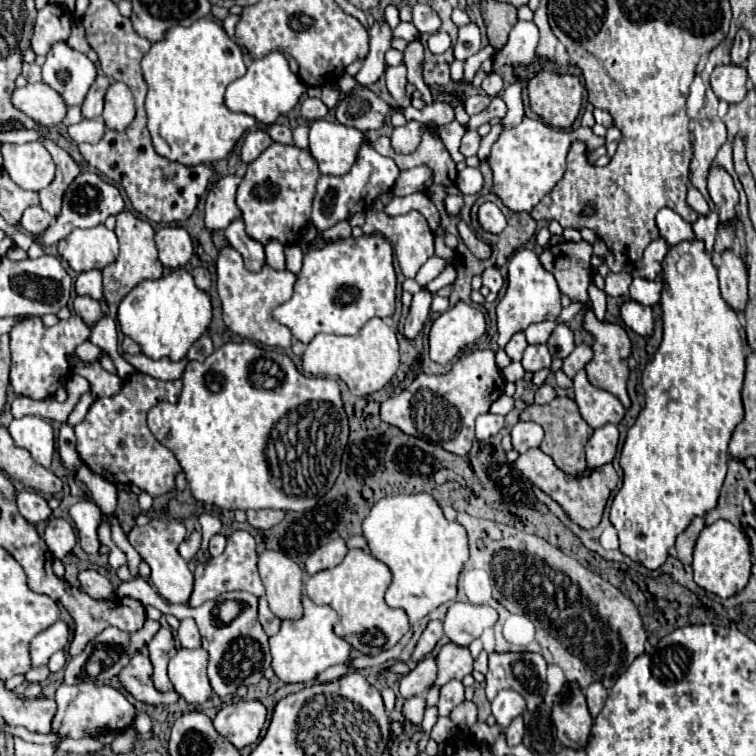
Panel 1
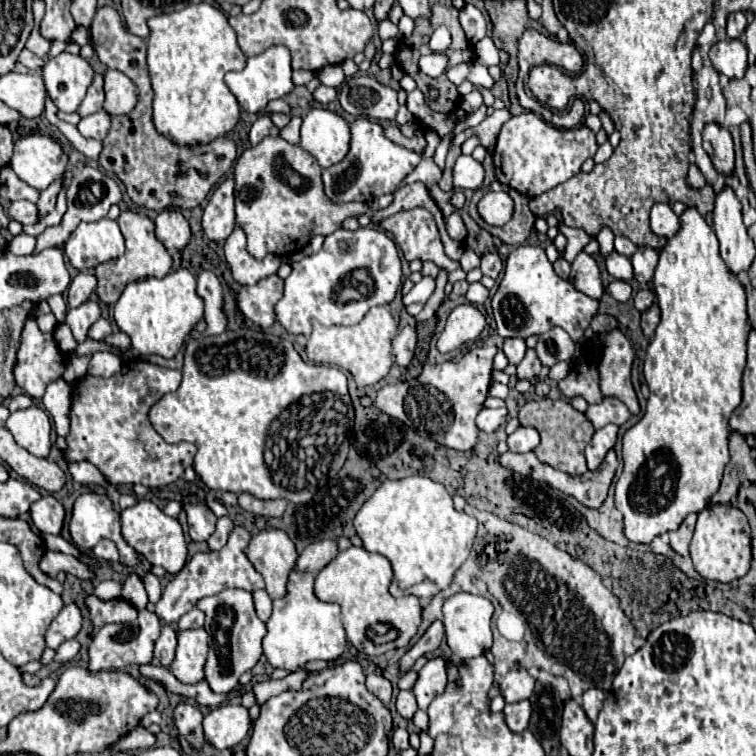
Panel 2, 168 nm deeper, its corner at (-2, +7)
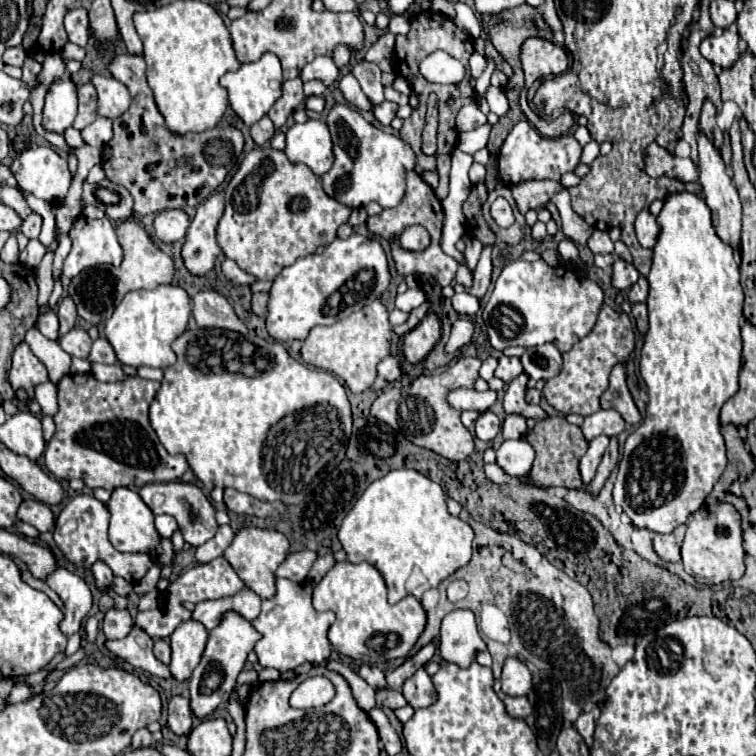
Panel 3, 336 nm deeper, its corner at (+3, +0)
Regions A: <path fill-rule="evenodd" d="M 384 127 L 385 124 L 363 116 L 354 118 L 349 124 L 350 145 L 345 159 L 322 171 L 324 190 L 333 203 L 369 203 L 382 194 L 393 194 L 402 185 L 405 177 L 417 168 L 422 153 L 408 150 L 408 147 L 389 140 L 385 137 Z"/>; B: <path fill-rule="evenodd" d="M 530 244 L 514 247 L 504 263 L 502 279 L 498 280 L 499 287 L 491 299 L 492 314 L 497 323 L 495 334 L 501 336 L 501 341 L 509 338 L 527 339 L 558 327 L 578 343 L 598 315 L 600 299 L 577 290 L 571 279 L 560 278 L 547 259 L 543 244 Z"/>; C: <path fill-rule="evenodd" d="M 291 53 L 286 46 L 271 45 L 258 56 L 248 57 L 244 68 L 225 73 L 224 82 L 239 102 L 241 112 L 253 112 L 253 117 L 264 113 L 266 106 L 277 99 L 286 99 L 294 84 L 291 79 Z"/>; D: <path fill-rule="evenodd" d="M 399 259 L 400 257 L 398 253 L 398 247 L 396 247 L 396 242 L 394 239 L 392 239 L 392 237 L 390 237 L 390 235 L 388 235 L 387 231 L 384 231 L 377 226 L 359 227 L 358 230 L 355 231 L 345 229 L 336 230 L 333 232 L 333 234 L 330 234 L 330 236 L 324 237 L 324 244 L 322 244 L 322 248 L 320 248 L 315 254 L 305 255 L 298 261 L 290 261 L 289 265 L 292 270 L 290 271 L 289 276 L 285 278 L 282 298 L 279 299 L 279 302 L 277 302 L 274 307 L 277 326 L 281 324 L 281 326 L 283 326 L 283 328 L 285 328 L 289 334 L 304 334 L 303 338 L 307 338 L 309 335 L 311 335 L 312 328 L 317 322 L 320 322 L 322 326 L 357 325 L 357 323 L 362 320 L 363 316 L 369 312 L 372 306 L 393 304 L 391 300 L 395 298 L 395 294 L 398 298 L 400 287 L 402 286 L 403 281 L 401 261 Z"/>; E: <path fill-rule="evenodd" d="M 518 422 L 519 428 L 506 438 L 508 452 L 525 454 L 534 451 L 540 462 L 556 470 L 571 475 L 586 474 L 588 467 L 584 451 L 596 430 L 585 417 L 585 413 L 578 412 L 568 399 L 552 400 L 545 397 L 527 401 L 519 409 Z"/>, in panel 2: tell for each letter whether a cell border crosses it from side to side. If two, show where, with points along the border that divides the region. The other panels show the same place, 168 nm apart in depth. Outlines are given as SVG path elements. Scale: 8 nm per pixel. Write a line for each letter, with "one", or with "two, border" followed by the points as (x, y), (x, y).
A: one
B: one
C: one
D: one
E: two, border (519, 425), (530, 426), (537, 432), (539, 442), (534, 451)

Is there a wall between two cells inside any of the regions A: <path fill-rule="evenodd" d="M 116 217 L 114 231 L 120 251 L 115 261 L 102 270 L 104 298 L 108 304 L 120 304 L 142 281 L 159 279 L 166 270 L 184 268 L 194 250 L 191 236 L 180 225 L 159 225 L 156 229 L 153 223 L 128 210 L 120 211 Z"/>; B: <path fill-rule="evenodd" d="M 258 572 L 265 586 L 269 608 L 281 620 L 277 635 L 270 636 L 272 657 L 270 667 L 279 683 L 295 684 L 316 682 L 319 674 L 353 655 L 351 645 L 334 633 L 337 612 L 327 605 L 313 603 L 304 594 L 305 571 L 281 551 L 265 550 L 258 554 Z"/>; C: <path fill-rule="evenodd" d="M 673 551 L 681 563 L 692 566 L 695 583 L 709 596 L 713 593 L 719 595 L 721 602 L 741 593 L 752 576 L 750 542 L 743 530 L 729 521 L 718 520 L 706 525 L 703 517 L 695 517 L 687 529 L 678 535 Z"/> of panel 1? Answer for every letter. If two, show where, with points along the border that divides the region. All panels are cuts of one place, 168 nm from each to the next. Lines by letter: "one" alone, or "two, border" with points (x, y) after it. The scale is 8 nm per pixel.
A: two, border (156, 229), (154, 243), (157, 258), (165, 270)
B: two, border (304, 594), (301, 597), (303, 605), (302, 615), (295, 620), (281, 620)
C: two, border (706, 526), (700, 531), (694, 543), (692, 565)

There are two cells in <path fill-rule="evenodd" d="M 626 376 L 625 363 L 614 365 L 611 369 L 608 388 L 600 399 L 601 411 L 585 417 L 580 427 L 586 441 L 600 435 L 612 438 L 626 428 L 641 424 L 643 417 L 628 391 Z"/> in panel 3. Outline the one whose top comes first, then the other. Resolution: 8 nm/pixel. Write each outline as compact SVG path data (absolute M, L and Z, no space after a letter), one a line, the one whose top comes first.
M625 363L614 365L609 376L609 385L600 399L601 410L611 409L618 411L628 428L634 428L641 424L643 417L634 404L632 395L626 386Z
M611 409L601 410L597 413L592 413L592 415L588 415L580 427L588 442L600 435L610 438L615 437L626 428L628 426L622 418L622 415L618 411Z

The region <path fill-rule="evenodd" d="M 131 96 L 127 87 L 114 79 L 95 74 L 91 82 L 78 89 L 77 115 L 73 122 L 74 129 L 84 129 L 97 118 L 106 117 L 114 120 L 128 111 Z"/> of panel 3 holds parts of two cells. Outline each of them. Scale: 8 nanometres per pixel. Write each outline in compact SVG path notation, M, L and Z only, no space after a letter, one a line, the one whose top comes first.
M100 74L93 75L91 82L97 91L97 116L114 120L128 111L131 96L124 84Z
M87 82L78 89L77 115L73 122L74 129L84 129L97 118L97 91L92 82Z

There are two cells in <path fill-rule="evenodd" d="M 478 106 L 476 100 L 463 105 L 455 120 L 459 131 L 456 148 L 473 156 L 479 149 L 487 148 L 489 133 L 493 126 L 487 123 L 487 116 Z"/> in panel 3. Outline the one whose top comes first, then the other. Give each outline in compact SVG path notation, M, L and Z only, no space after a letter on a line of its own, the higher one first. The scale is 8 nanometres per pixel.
M472 100L470 103L461 107L455 120L457 131L470 131L471 129L476 129L476 127L485 125L487 122L487 116L482 113L478 106L478 101Z
M486 122L485 125L476 127L476 129L459 132L459 135L457 135L456 148L464 153L468 153L468 155L475 156L475 153L477 153L479 149L487 148L492 126L493 125Z

